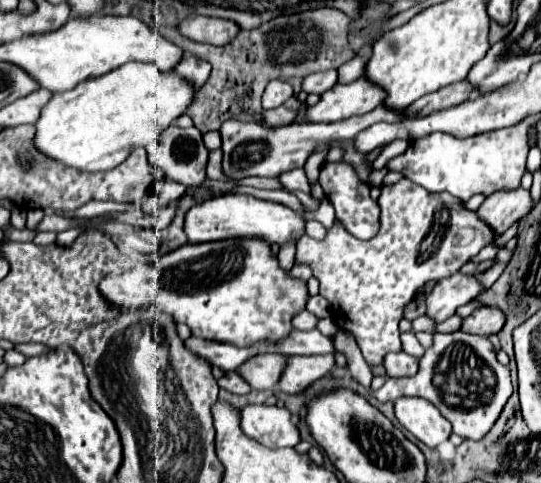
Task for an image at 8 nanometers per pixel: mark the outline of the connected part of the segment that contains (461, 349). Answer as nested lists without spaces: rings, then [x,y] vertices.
[[[434,332],[432,346],[418,362],[418,372],[404,378],[388,378],[386,384],[374,392],[380,402],[396,400],[402,396],[420,396],[436,404],[446,420],[452,424],[452,432],[466,440],[484,438],[498,420],[504,404],[512,396],[510,370],[496,360],[492,342],[486,336],[468,332]]]

